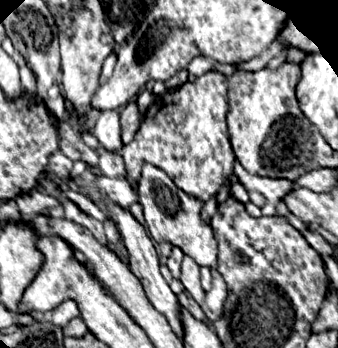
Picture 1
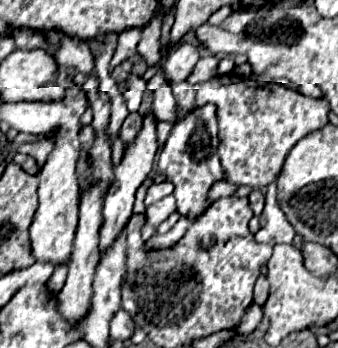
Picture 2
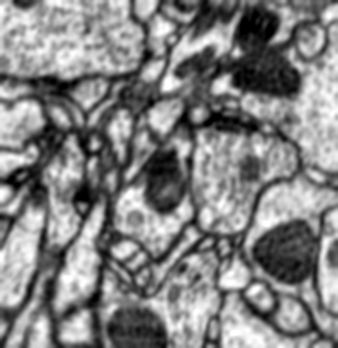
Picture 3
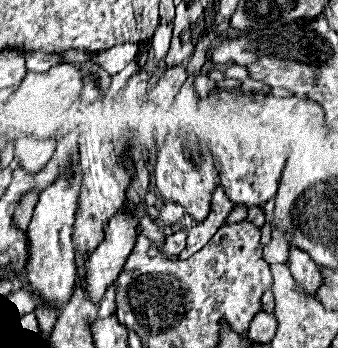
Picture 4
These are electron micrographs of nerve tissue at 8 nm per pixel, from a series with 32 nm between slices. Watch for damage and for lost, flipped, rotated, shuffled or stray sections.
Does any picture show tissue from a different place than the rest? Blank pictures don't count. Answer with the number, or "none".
none

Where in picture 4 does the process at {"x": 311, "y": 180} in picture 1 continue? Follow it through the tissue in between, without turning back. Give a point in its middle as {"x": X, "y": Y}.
{"x": 335, "y": 293}

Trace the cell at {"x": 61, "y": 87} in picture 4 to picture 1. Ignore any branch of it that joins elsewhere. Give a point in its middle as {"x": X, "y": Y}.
{"x": 17, "y": 253}

